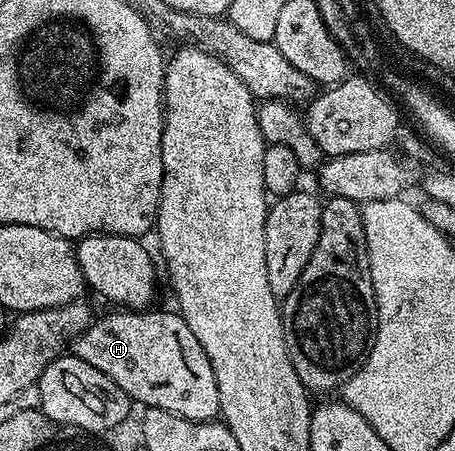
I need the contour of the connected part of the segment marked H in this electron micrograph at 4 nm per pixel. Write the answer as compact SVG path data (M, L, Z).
M148 308L138 312L119 312L123 314L107 314L104 318L96 317L86 330L72 338L69 350L74 357L85 360L85 364L93 364L97 372L105 372L117 388L130 396L132 403L140 407L161 408L165 412L173 412L182 418L194 422L210 422L220 417L219 393L217 392L217 376L213 376L213 364L209 364L209 356L205 356L205 348L189 324L185 324L183 315L171 310L155 310Z

